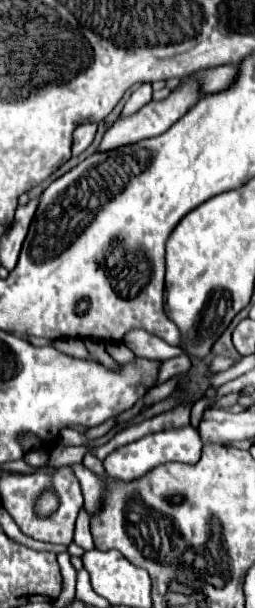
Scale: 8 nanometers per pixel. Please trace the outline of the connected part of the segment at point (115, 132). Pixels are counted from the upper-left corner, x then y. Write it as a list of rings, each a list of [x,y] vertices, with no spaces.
[[[183,85],[181,89],[177,91],[171,91],[171,95],[163,101],[151,101],[147,103],[143,109],[139,109],[135,115],[131,117],[125,117],[125,119],[117,119],[109,131],[105,133],[101,145],[99,145],[99,151],[109,151],[109,149],[117,149],[121,145],[131,145],[131,143],[137,143],[141,139],[149,139],[149,137],[155,137],[155,135],[161,135],[163,131],[167,131],[179,117],[183,117],[185,111],[189,111],[189,107],[193,107],[195,103],[199,101],[197,97],[197,89],[193,89],[193,85]]]

